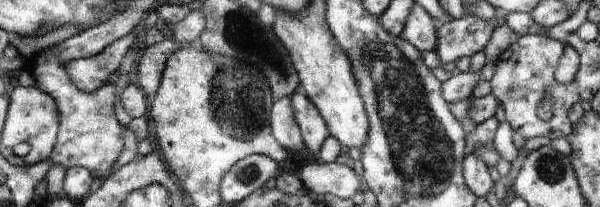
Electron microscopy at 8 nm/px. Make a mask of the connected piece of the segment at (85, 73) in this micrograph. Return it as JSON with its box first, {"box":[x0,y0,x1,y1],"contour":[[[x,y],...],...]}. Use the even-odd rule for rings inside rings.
{"box":[65,31,135,93],"contour":[[[135,31],[110,43],[101,53],[88,58],[77,58],[65,63],[68,74],[76,86],[93,93],[102,85],[112,81],[118,74],[121,59],[134,45]]]}

